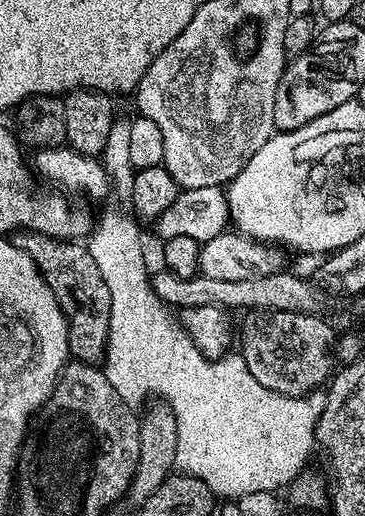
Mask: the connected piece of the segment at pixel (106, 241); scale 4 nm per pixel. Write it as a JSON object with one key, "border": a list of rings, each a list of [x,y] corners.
{"border":[[[135,220],[132,221],[104,221],[97,229],[95,226],[91,230],[86,241],[90,255],[94,255],[94,263],[98,263],[98,271],[102,271],[102,279],[106,279],[106,287],[110,289],[110,335],[108,336],[108,350],[105,351],[102,362],[106,379],[110,379],[110,387],[114,387],[114,391],[118,391],[118,395],[127,405],[140,407],[145,404],[143,401],[147,397],[156,397],[152,399],[159,399],[172,410],[178,427],[175,468],[179,472],[189,473],[192,477],[202,479],[202,483],[206,483],[206,487],[210,487],[210,491],[216,494],[217,498],[239,499],[242,495],[250,495],[250,491],[280,491],[283,485],[284,488],[291,486],[292,482],[305,470],[307,465],[304,464],[307,463],[308,456],[311,455],[312,449],[314,450],[316,445],[316,420],[321,417],[321,413],[325,409],[327,394],[323,390],[317,389],[304,396],[286,397],[274,390],[268,390],[258,383],[258,380],[250,375],[250,371],[247,370],[246,363],[240,355],[234,355],[234,357],[225,355],[215,359],[203,357],[200,354],[200,349],[193,343],[192,337],[181,324],[178,324],[177,318],[175,321],[168,314],[171,312],[166,308],[164,302],[156,298],[156,293],[152,290],[150,272],[148,273],[147,267],[144,266],[144,241],[140,238],[139,229],[141,226]]]}

